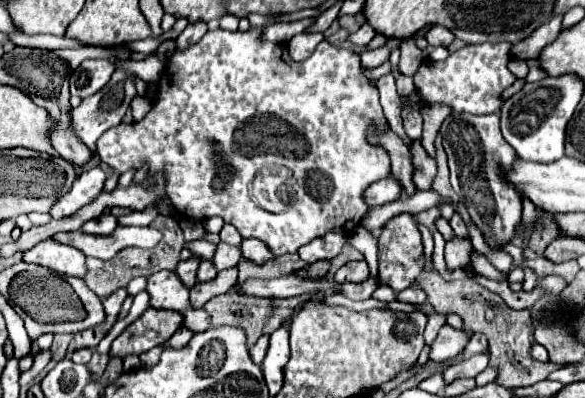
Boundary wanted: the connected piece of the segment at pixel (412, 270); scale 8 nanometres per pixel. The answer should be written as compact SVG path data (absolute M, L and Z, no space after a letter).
M398 214L392 220L388 220L380 232L378 240L378 278L382 284L390 286L394 292L400 292L404 288L414 286L420 272L424 270L424 246L420 238L418 224L412 214Z

